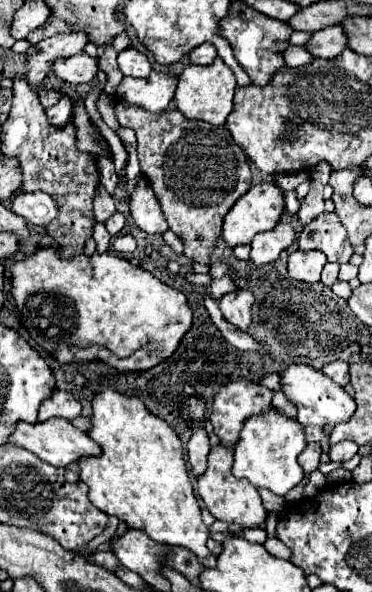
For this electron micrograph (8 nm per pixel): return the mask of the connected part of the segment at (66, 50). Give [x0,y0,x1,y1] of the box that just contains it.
[25,32,87,86]

